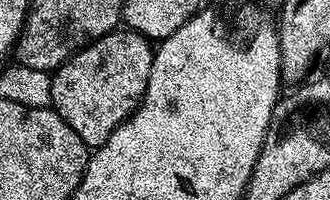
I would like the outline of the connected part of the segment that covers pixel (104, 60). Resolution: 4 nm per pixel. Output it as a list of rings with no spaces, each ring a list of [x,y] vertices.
[[[118,29],[99,37],[93,43],[88,43],[79,49],[62,67],[52,72],[51,106],[90,149],[101,147],[119,129],[119,125],[141,104],[141,99],[147,89],[147,77],[151,77],[151,61],[155,47],[150,40],[132,29]]]

